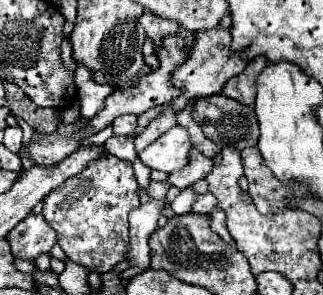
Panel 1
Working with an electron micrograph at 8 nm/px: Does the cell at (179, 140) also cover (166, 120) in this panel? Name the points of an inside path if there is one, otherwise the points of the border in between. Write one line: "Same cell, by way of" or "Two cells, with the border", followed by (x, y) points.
Two cells, with the border (138, 153), (146, 146), (152, 144), (154, 140), (157, 140), (164, 132), (177, 125)

